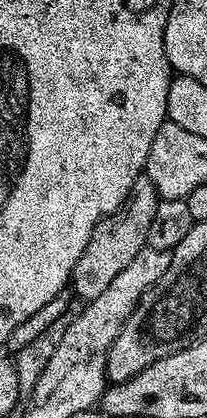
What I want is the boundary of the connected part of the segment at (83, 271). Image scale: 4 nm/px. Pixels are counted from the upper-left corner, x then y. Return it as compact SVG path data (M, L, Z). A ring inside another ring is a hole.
M140 176L123 203L99 221L93 236L89 236L85 252L81 252L81 260L77 260L71 273L69 286L72 291L75 289L77 297L90 300L101 296L101 292L109 288L110 282L133 261L133 256L146 248L149 223L152 222L160 201L157 188L153 188L146 176Z

